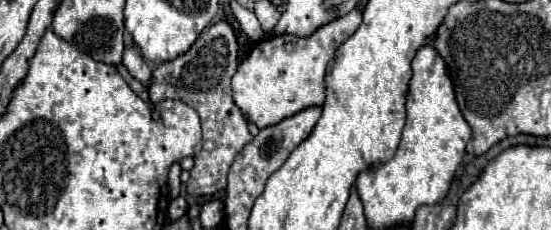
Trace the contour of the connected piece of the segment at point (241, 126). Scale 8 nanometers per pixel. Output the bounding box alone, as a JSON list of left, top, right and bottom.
[149,21,253,197]

